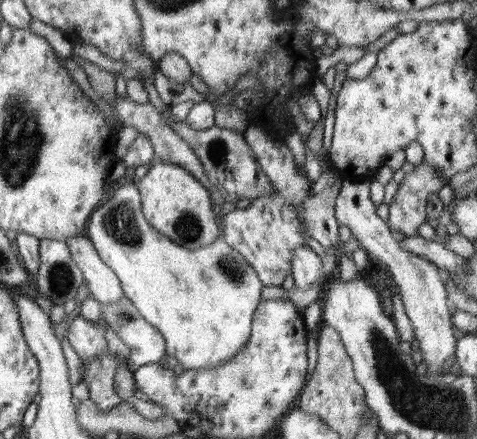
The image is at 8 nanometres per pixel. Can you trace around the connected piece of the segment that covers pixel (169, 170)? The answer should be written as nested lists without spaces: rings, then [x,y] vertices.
[[[153,160],[153,166],[135,184],[135,188],[139,192],[141,214],[147,220],[147,224],[153,226],[159,234],[163,234],[175,246],[195,250],[195,248],[213,244],[221,236],[207,188],[203,188],[203,184],[199,184],[185,168],[177,164]]]

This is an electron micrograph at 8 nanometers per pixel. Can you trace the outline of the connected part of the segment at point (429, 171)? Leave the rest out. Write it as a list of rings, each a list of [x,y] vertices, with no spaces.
[[[423,160],[421,164],[417,164],[411,174],[403,176],[403,182],[399,184],[399,188],[397,188],[397,192],[395,192],[395,198],[393,198],[393,202],[389,204],[389,220],[387,220],[389,230],[397,230],[397,234],[401,234],[401,236],[415,238],[417,228],[419,228],[421,224],[425,224],[425,218],[427,218],[427,214],[425,214],[427,196],[429,196],[429,194],[437,194],[443,186],[449,186],[449,182],[441,180],[441,178],[437,176],[437,172],[435,172],[433,166],[425,164],[425,160]]]

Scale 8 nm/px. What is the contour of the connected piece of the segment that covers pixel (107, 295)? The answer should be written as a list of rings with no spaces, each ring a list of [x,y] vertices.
[[[85,234],[65,240],[65,246],[67,246],[67,252],[73,258],[73,262],[83,272],[83,278],[87,282],[87,290],[101,306],[107,306],[109,302],[119,302],[121,298],[125,298],[123,288],[119,284],[119,278],[95,254],[95,248],[91,246],[91,242],[87,240]]]

